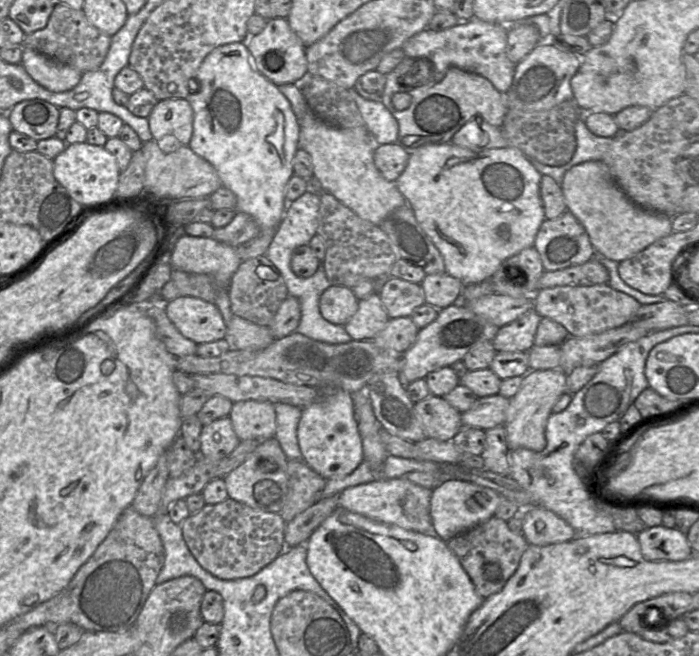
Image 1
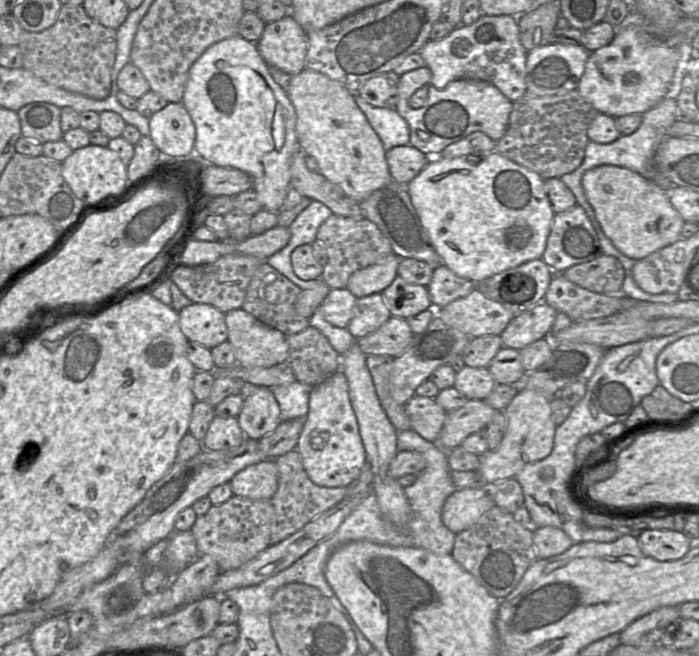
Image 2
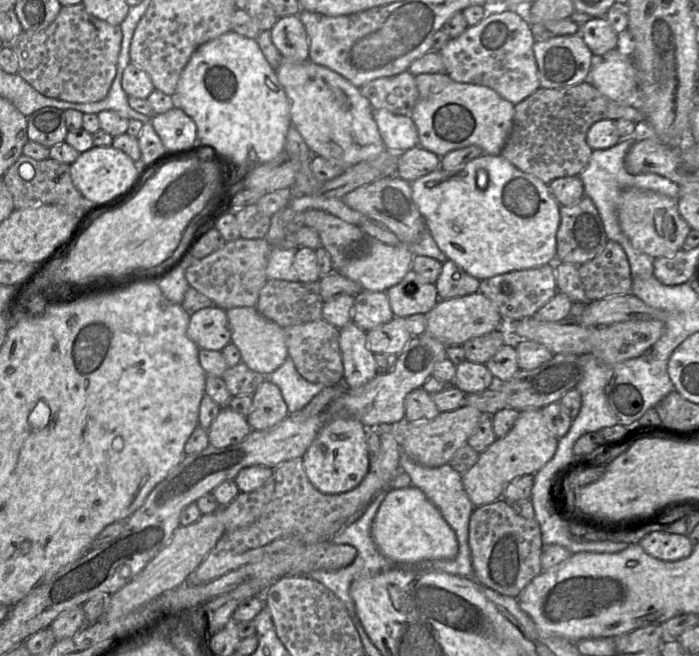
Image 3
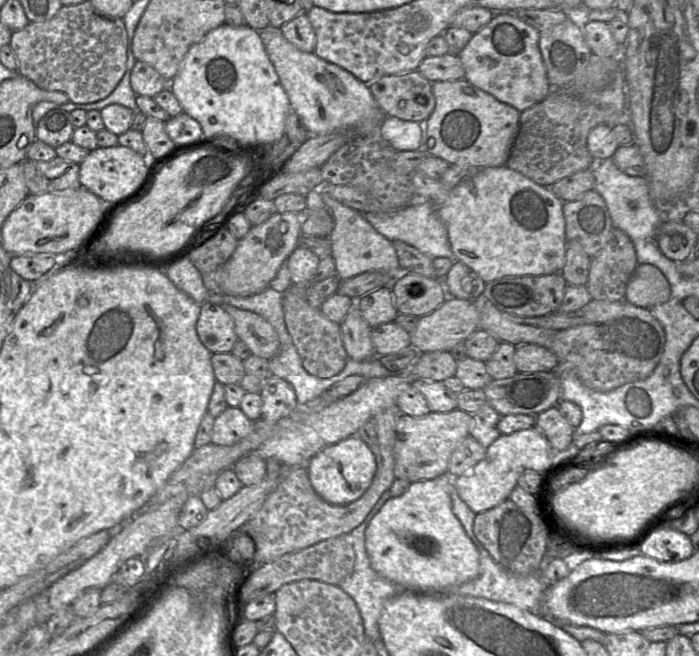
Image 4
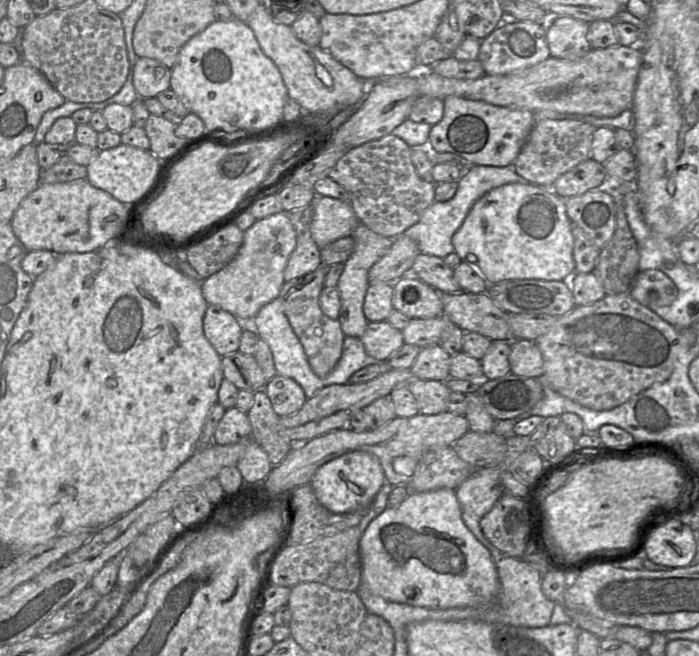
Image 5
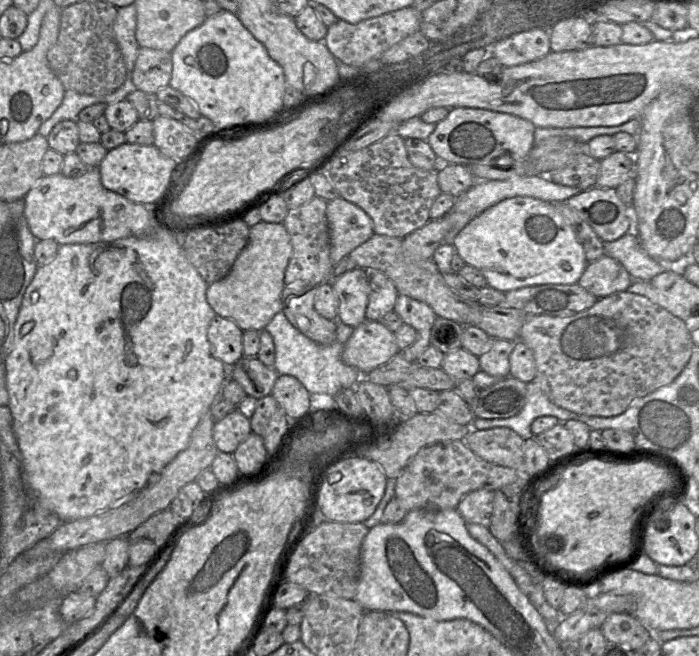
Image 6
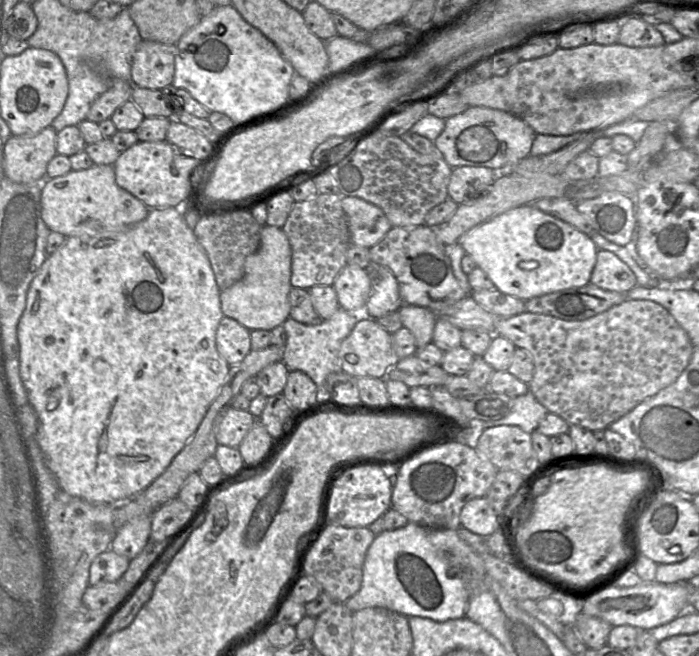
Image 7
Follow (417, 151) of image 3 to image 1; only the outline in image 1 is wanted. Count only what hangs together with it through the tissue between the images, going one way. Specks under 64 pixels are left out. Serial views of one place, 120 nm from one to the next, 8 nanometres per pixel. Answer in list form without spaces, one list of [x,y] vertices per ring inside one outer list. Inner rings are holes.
[[[391,143],[375,145],[374,164],[381,175],[388,181],[395,182],[404,171],[409,157],[409,150],[401,144]]]

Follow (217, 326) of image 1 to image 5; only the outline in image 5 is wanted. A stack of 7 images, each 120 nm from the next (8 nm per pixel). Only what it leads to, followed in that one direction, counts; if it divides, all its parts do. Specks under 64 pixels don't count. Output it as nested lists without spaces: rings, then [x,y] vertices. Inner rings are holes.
[[[209,304],[203,318],[203,331],[221,357],[238,351],[242,327],[239,320],[228,311]]]

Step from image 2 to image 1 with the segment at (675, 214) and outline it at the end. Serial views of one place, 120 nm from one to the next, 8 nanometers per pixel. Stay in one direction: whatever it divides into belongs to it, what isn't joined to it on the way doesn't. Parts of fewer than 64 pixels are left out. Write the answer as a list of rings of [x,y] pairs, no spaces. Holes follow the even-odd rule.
[[[602,161],[574,165],[565,173],[560,187],[567,211],[583,225],[594,250],[610,260],[620,263],[673,232],[672,218],[647,211],[630,200]]]

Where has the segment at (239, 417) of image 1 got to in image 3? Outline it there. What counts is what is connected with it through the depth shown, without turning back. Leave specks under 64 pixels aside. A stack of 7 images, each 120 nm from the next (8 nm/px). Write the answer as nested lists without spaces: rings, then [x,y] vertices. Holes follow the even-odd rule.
[[[265,379],[252,394],[252,407],[246,416],[252,430],[268,430],[289,416],[287,404],[277,385]]]

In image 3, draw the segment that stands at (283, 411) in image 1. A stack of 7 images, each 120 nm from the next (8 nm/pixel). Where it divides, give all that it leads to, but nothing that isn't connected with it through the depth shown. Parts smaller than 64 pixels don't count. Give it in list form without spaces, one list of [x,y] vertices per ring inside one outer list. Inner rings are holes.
[[[289,356],[278,369],[267,375],[266,379],[281,390],[289,415],[302,410],[326,387],[323,384],[311,383],[303,378]]]

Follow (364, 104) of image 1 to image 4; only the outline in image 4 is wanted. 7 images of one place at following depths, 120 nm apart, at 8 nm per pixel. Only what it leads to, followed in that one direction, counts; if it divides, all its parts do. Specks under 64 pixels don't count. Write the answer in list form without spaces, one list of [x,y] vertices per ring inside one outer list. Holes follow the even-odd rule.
[[[387,115],[380,126],[379,136],[396,151],[415,151],[421,147],[422,128],[419,122]]]

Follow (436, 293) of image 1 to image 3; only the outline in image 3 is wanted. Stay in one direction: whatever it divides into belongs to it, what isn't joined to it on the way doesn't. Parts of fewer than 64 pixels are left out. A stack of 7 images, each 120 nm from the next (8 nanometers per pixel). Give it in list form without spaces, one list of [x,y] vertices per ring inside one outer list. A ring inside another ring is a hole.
[[[451,260],[442,263],[442,271],[435,282],[440,300],[466,296],[479,291],[480,280],[467,274]]]

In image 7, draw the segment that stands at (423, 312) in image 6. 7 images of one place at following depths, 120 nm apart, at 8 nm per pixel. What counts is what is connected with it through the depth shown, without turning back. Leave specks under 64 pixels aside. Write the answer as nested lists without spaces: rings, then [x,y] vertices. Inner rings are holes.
[[[402,304],[397,313],[403,327],[414,335],[417,349],[432,342],[436,313],[425,307],[408,304]]]

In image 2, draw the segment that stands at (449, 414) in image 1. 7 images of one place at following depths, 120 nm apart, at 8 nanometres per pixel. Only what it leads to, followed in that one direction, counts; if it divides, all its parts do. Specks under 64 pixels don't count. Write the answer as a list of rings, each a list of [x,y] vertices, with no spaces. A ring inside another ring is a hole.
[[[413,395],[405,405],[411,429],[425,440],[437,444],[447,411],[434,398]]]

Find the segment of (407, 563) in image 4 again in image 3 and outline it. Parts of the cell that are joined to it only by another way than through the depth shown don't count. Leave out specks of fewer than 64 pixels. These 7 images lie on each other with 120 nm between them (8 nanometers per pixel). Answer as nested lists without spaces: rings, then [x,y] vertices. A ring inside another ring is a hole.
[[[412,485],[386,492],[372,523],[371,536],[378,551],[395,566],[413,566],[432,559],[449,560],[458,554],[454,530],[424,492]]]

